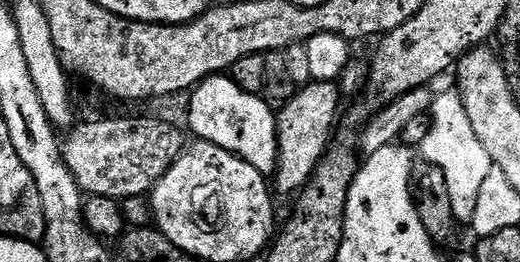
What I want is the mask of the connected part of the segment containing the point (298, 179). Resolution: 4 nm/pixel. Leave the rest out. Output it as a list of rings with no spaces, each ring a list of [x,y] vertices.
[[[312,80],[300,86],[293,98],[280,106],[277,113],[277,172],[275,189],[278,194],[296,194],[308,185],[313,178],[317,164],[325,158],[333,137],[333,124],[337,121],[337,112],[341,109],[343,93],[333,81]]]

